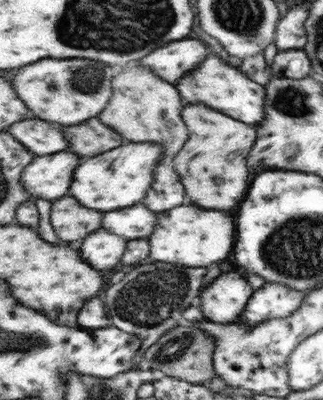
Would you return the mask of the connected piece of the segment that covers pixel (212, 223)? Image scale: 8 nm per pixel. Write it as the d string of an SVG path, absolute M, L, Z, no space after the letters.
M194 203L181 205L178 209L158 213L160 229L150 236L152 260L188 267L208 267L227 261L235 249L238 227L235 217L228 217L222 211L206 211Z

